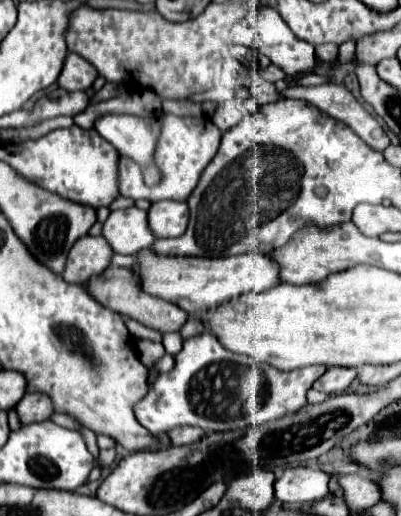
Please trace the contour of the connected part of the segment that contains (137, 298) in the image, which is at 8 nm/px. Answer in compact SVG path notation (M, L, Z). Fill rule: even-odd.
M107 267L107 271L91 277L85 285L83 285L91 297L99 303L103 303L107 309L111 309L113 313L119 313L127 319L135 319L135 321L141 321L141 325L145 327L151 327L155 331L161 331L161 333L169 333L169 331L179 331L181 325L189 319L189 313L179 309L177 305L169 303L169 301L163 301L163 299L157 299L157 297L151 297L147 293L141 293L139 285L137 285L137 277L131 269L121 269L121 267Z

